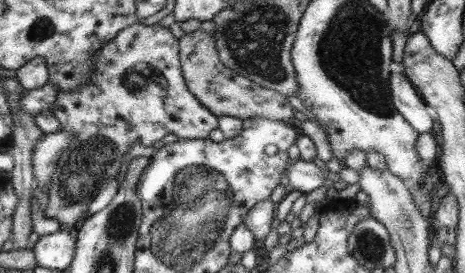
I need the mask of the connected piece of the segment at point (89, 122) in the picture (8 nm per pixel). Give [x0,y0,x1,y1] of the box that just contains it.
[44,21,217,230]

